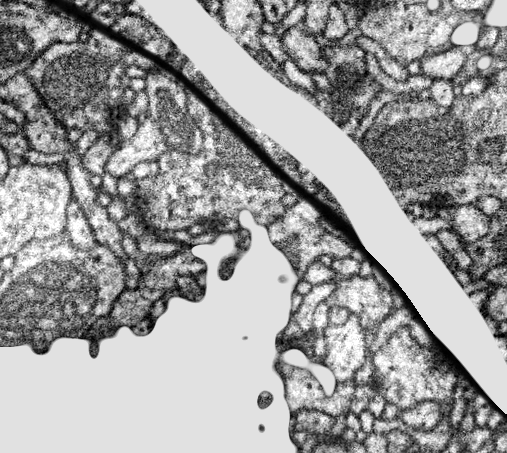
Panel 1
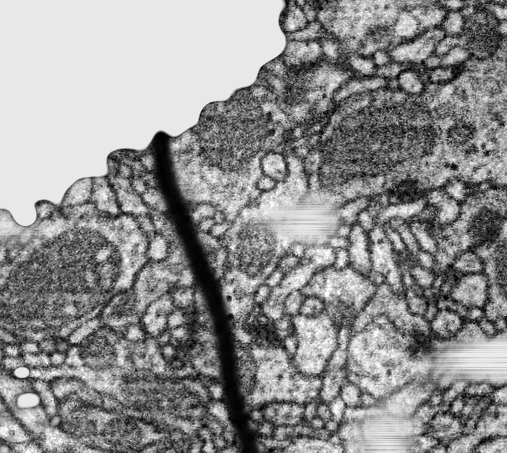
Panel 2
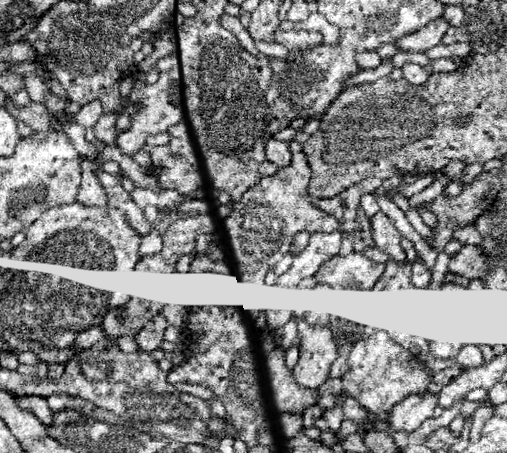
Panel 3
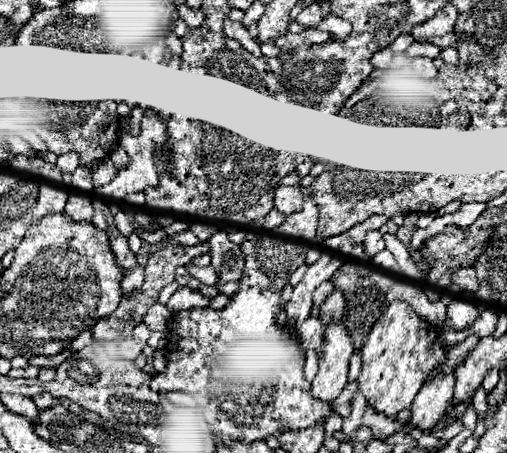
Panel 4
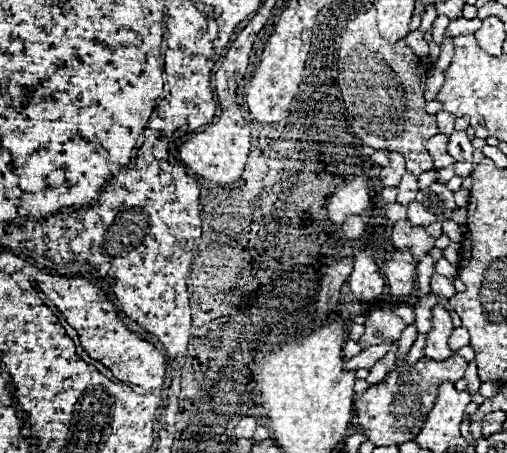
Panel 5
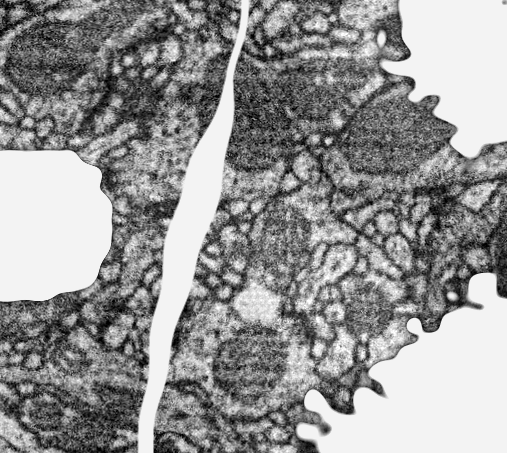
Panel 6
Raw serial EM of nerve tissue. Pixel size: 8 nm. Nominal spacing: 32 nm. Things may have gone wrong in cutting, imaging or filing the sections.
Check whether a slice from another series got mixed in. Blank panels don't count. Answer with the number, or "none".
5

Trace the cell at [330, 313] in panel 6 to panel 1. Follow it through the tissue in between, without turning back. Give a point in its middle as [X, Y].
[338, 315]

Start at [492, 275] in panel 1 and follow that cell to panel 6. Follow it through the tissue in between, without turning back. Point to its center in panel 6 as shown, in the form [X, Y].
[477, 257]

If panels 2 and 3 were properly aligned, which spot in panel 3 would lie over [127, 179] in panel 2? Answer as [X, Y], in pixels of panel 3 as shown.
[117, 175]

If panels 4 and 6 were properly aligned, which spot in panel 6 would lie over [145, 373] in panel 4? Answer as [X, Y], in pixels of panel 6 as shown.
[135, 359]

